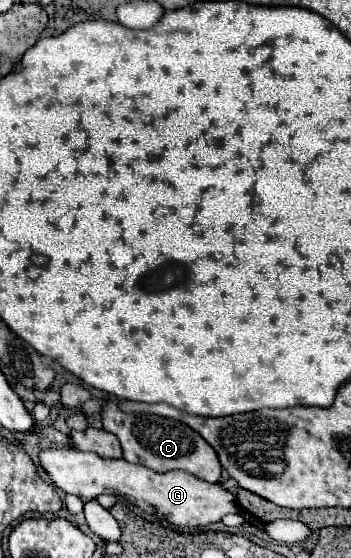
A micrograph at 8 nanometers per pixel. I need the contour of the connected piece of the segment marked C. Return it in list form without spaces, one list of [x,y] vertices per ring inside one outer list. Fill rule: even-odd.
[[[108,401],[102,409],[102,423],[106,431],[114,433],[120,439],[124,449],[124,459],[130,463],[144,465],[156,473],[182,469],[208,483],[218,483],[222,477],[222,465],[214,449],[202,439],[200,433],[196,433],[194,429],[190,429],[180,421],[150,415],[150,413],[138,413],[138,415],[124,413],[118,409],[114,401]]]

